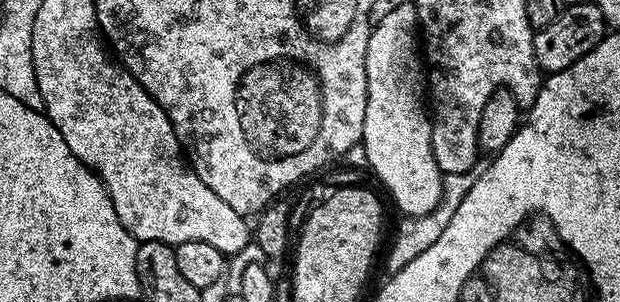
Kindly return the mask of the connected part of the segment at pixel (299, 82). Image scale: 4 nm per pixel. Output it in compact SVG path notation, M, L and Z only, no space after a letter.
M277 60L274 62L263 62L254 68L250 68L240 77L240 85L236 87L236 103L238 104L238 120L242 124L242 132L246 140L255 148L258 154L264 158L285 158L287 154L302 152L318 136L318 128L324 124L324 98L320 95L320 81L309 67L291 60Z

